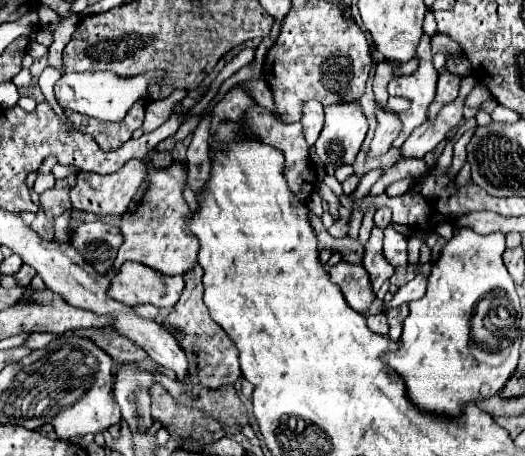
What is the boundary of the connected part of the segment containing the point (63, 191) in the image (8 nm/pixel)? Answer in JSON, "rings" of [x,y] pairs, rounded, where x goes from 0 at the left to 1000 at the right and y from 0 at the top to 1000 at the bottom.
{"rings":[[[143,386],[120,390],[120,395],[109,395],[101,417],[86,417],[82,425],[74,425],[74,443],[78,443],[78,456],[86,461],[90,478],[101,482],[112,469],[120,469],[128,456],[135,456],[135,447],[131,447],[131,412],[139,404],[143,404]]]}

